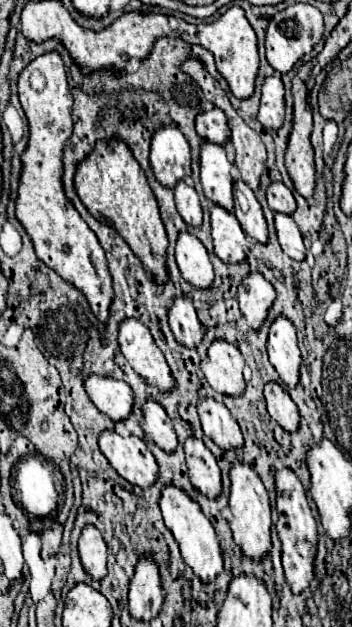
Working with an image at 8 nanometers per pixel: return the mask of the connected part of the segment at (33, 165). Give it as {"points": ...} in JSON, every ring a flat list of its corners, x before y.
{"points":[[56,51,34,59,18,79,20,103,28,117,30,141,22,155,22,177,18,187,16,217,32,237,36,255,50,269,54,269,66,283,84,293,92,313,98,319,98,329,104,331,114,301,112,277,106,255,94,231,74,209,62,187,62,153,72,135,72,93,66,79,66,69]]}

